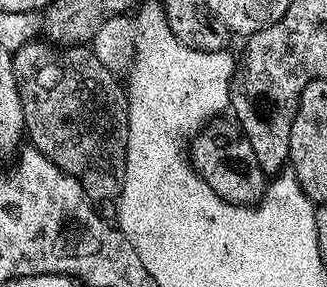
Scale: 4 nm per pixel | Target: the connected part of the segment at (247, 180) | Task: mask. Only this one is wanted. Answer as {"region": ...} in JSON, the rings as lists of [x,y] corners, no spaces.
{"region":[[[212,121],[192,140],[190,158],[192,168],[214,189],[218,197],[227,203],[255,205],[259,202],[257,195],[262,194],[266,186],[266,176],[262,165],[258,165],[258,157],[254,157],[254,149],[235,122],[220,123]]]}

